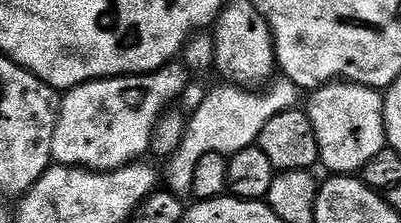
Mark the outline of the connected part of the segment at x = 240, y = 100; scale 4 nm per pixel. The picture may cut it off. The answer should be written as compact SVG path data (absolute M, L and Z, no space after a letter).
M285 79L275 80L261 91L233 83L222 83L219 89L212 90L199 103L198 110L194 114L192 112L189 114L184 139L180 143L178 152L169 158L169 192L181 194L192 183L196 163L200 163L204 155L213 153L233 155L253 146L257 142L260 131L264 131L264 123L268 123L268 119L289 109L299 108L298 96L300 96L298 86Z

